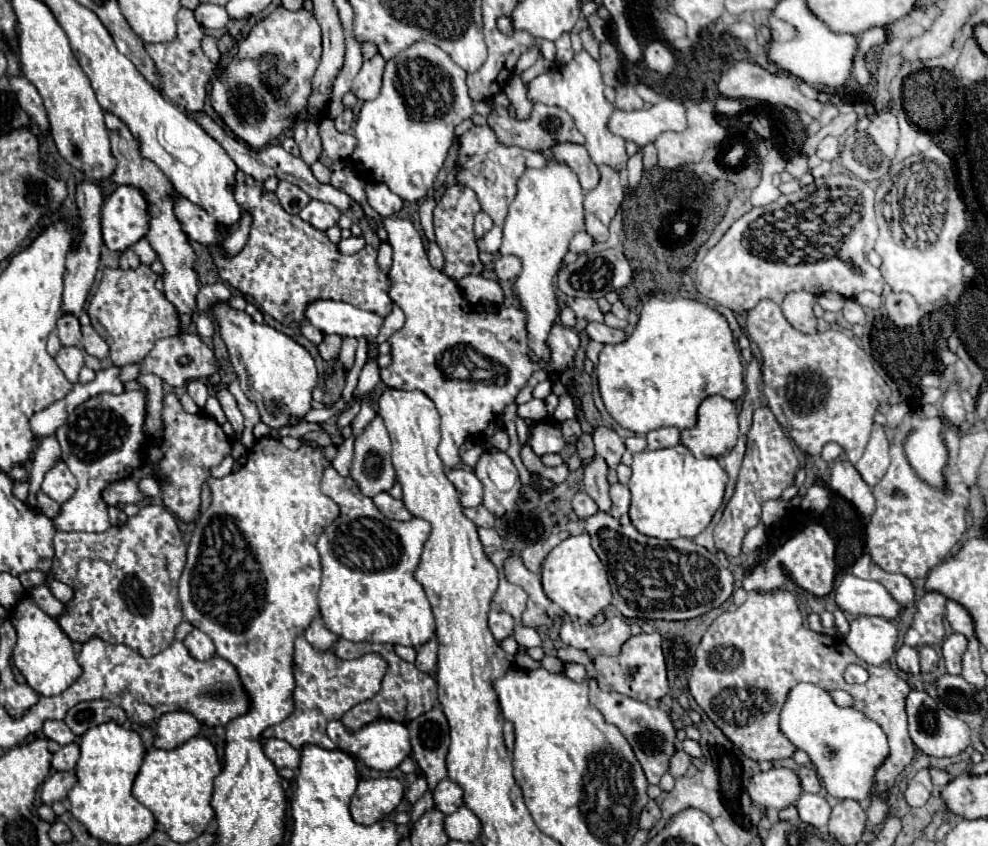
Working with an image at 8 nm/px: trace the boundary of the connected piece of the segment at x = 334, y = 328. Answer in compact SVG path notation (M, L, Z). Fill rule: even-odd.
M317 299L311 301L305 309L307 321L323 331L323 333L337 333L341 337L377 337L383 319L375 313L357 309L343 301L331 299Z

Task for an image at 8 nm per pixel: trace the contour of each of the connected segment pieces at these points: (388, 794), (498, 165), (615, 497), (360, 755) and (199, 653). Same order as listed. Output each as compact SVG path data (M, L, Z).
M393 777L361 779L351 799L351 817L355 823L373 825L391 815L403 799L403 785Z
M487 125L465 131L459 137L459 143L461 143L461 147L459 147L461 171L459 171L457 179L461 185L467 185L477 193L481 209L493 219L493 229L477 241L477 247L483 253L497 255L499 247L501 247L501 229L503 229L503 221L507 217L507 207L517 193L517 177L521 177L521 173L527 167L543 167L545 157L541 157L541 153L537 153L537 151L529 151L529 149L521 149L521 147L505 147L505 145L497 143L495 133Z
M621 483L611 485L611 501L613 501L611 515L615 519L619 519L621 515L625 515L629 511L629 499L631 499L631 493L625 485L621 485Z
M377 719L373 723L363 725L357 731L349 731L341 721L329 721L327 735L341 751L351 755L357 763L363 763L365 767L377 769L377 771L391 771L391 769L399 767L399 763L405 757L409 757L409 753L411 753L407 727L403 723L389 721L389 719Z
M193 629L193 631L185 637L183 643L187 645L189 653L191 653L195 659L199 659L199 661L211 659L211 657L215 655L215 645L213 645L213 641L211 641L203 631L199 631L199 629Z

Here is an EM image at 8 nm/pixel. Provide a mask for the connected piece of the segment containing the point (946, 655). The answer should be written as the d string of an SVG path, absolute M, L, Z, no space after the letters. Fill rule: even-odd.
M953 633L943 641L943 659L945 659L945 667L951 675L959 675L961 673L961 657L967 649L967 637L961 633Z

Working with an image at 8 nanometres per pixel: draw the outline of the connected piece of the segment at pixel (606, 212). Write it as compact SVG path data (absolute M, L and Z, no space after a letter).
M601 165L599 173L599 185L585 195L585 213L593 213L601 223L609 225L625 199L625 189L621 185L621 175L613 167Z

